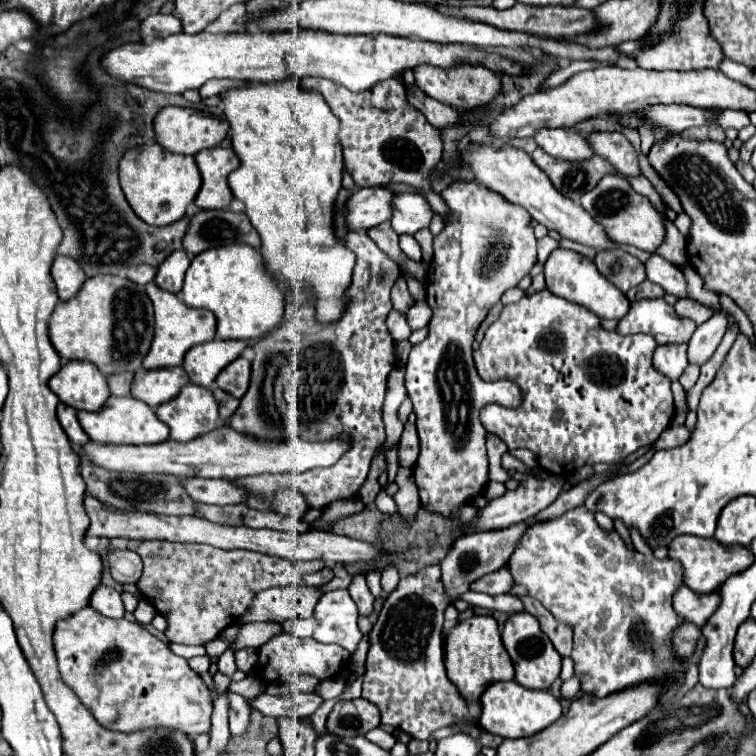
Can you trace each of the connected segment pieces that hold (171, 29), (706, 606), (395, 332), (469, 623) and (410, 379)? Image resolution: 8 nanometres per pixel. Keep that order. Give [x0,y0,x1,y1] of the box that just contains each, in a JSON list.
[[140,14,180,42],[672,586,720,626],[386,310,412,340],[444,616,514,704],[406,180,536,518]]

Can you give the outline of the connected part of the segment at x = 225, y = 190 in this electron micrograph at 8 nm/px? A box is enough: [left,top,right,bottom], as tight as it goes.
[194,148,238,210]

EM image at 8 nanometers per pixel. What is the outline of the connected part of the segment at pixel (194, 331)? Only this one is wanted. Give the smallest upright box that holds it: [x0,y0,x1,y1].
[144,282,216,370]

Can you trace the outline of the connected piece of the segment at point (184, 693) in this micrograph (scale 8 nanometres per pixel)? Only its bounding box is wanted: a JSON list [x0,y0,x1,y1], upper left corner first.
[52,606,212,740]

